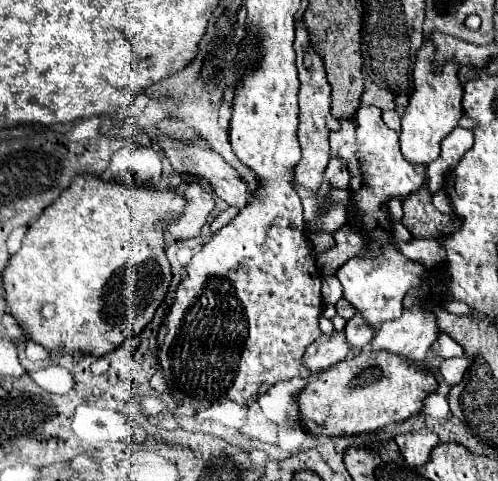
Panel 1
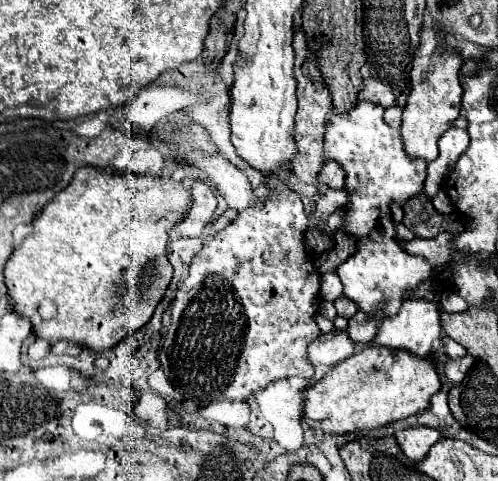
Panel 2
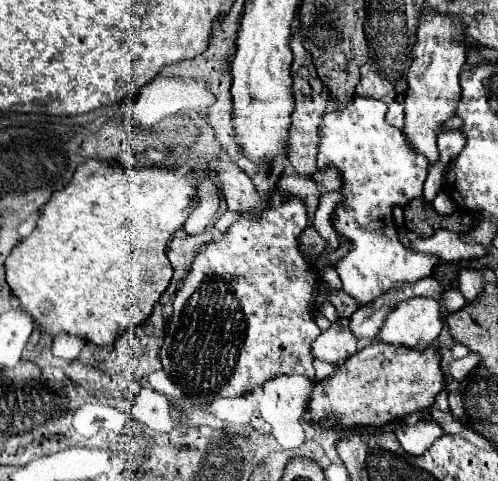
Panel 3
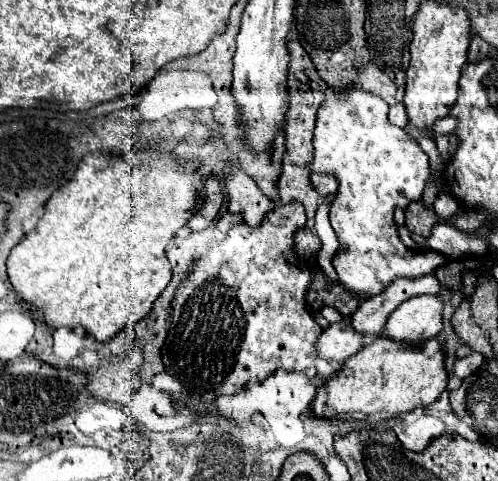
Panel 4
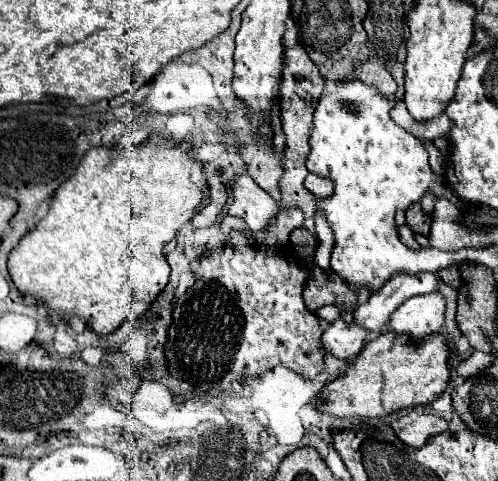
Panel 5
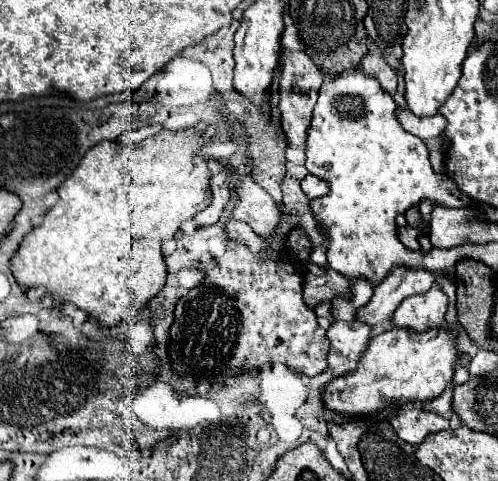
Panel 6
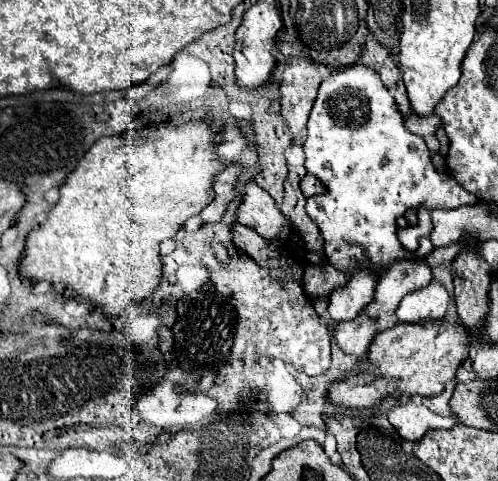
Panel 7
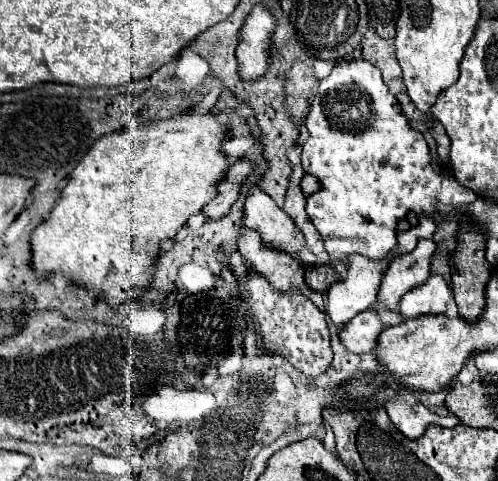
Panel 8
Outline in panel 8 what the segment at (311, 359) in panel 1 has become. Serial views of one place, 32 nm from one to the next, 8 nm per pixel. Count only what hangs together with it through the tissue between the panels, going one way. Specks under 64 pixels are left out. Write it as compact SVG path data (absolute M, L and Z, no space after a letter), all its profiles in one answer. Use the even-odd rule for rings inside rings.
M366 310L360 312L360 316L352 318L348 324L344 324L344 328L338 332L338 338L346 350L354 354L364 354L374 350L380 332L382 332L382 324L378 312Z

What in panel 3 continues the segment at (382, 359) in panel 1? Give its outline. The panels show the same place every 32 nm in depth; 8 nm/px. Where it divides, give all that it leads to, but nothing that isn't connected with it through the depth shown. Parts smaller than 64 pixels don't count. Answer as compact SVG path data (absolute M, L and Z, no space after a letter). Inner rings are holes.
M372 342L344 364L338 364L328 378L314 384L306 412L310 422L324 430L384 426L418 410L426 410L442 388L444 376L440 372L440 356L434 348L420 354L410 348Z

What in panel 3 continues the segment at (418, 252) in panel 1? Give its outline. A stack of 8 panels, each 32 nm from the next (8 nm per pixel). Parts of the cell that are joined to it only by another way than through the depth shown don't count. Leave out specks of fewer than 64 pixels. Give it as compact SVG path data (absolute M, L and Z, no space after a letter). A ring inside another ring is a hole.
M438 230L432 238L416 240L408 248L412 252L420 252L420 254L436 258L438 264L458 262L458 260L468 260L468 258L480 258L482 256L480 248L464 248L460 244L460 234L450 232L450 230Z

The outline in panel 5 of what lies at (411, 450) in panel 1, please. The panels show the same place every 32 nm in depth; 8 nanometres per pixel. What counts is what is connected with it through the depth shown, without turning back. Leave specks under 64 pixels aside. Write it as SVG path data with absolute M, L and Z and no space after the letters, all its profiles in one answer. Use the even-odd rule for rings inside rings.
M410 408L394 414L392 428L396 436L410 448L422 448L430 436L436 436L448 430L448 424L442 418L434 414L426 416L422 412L424 412L422 408Z

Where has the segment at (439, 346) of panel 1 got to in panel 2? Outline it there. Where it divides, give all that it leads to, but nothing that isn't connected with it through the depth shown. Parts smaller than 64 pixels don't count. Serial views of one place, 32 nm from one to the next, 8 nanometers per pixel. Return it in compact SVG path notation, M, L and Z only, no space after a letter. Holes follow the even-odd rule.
M442 338L444 344L444 354L448 358L462 358L466 354L466 348L462 348L458 342L454 342L452 338Z

